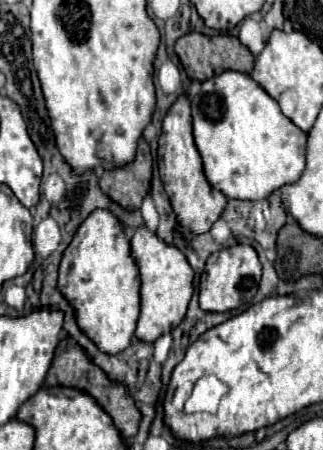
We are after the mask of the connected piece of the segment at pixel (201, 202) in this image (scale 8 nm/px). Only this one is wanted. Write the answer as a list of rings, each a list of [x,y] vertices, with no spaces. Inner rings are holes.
[[[181,96],[167,112],[165,120],[163,120],[163,148],[161,148],[161,178],[165,184],[165,192],[171,200],[173,212],[177,214],[177,222],[181,224],[181,228],[189,230],[195,236],[201,236],[205,232],[211,230],[211,226],[221,218],[225,206],[227,206],[227,198],[215,190],[205,174],[203,174],[203,164],[201,164],[201,156],[195,148],[193,142],[193,128],[191,128],[191,108],[189,108],[189,100],[185,96]]]

